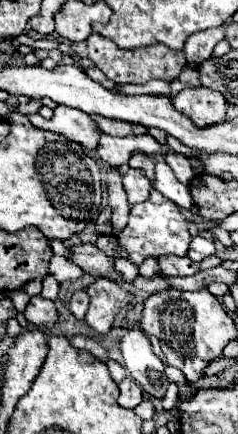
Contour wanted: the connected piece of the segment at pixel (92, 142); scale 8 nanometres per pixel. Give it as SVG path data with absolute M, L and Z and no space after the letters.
M62 104L54 108L54 116L49 120L38 113L28 116L28 119L38 128L46 128L62 134L64 138L80 142L84 148L94 148L102 134L100 128L92 122L92 118L86 112L70 106L62 106Z

